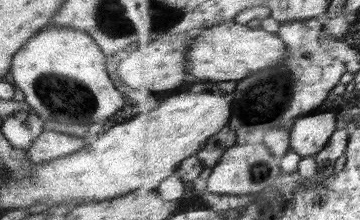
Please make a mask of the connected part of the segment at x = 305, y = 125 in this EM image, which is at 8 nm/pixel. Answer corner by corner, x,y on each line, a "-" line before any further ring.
317,111
296,120
292,131
292,150
303,157
321,153
337,131
337,113

